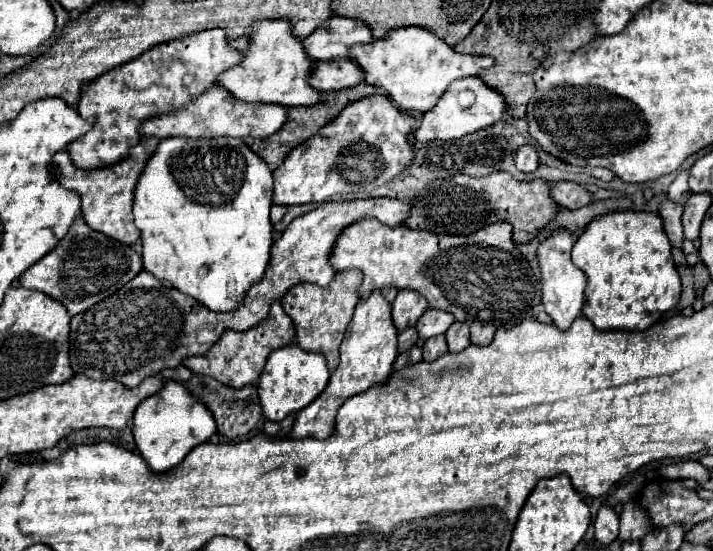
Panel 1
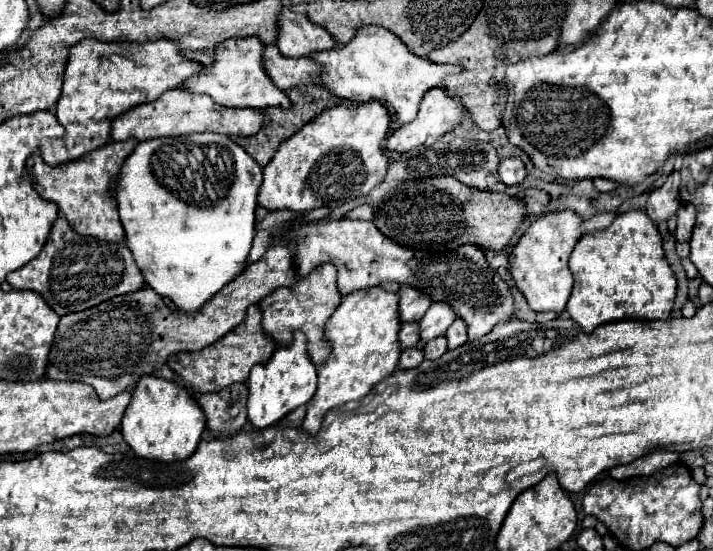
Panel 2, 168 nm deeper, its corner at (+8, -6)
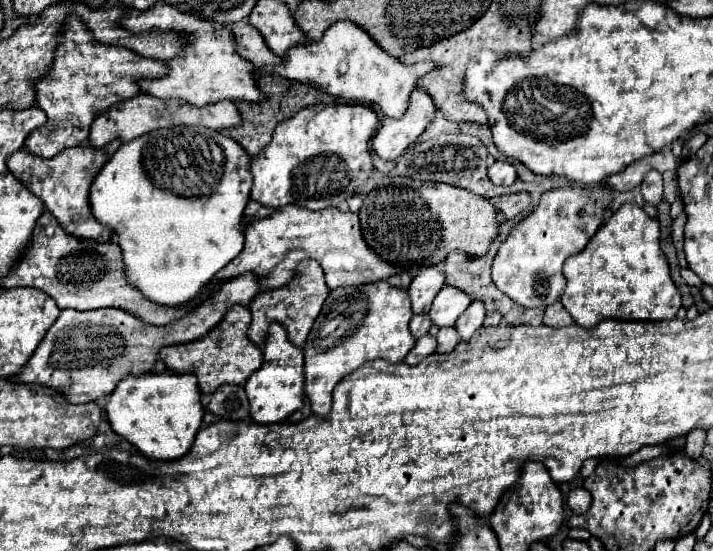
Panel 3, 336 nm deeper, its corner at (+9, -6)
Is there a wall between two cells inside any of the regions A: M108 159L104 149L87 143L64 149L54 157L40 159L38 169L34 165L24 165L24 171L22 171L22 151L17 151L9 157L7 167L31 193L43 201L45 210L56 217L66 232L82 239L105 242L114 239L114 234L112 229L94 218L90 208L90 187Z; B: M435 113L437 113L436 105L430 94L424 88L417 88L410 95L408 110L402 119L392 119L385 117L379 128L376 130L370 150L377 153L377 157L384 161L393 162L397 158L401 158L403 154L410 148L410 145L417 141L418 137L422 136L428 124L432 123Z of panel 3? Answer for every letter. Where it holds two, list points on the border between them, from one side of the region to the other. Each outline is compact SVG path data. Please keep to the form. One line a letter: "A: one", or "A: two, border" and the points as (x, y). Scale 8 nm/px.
A: one
B: one

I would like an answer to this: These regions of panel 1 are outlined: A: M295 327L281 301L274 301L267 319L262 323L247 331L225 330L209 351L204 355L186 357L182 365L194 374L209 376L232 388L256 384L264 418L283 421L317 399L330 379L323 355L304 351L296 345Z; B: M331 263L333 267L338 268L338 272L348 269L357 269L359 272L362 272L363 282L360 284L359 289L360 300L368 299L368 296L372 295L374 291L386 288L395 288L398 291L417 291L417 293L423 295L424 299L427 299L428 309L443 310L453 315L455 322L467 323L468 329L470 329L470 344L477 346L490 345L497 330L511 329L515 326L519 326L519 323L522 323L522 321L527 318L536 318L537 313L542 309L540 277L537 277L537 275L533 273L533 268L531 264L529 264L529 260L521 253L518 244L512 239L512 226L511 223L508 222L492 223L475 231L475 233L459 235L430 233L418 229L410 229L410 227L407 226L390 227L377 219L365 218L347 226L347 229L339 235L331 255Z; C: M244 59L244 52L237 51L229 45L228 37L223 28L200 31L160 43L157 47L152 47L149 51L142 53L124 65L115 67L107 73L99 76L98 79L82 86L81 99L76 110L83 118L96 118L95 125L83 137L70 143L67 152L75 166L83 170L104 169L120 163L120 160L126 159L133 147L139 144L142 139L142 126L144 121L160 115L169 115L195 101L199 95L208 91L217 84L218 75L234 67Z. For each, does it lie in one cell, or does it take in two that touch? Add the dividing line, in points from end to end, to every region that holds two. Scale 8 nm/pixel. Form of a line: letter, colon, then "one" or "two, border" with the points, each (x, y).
A: two, border (295, 342), (293, 341), (276, 348), (266, 357), (262, 371), (257, 379), (257, 384)
B: one
C: one

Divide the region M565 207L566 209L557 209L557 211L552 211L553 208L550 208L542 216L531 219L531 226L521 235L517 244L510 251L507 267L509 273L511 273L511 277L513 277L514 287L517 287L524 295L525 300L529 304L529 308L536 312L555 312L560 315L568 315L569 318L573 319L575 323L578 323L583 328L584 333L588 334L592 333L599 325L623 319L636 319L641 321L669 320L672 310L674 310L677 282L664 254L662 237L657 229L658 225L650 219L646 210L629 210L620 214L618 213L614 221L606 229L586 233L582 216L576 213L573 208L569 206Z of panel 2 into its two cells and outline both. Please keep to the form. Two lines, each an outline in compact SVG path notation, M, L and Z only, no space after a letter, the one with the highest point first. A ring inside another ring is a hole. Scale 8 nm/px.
M573 208L548 209L542 216L535 217L531 226L521 235L510 251L507 267L514 287L524 295L529 308L536 312L555 312L565 315L565 307L571 296L574 277L569 270L569 256L581 236L586 233L584 219Z
M629 210L618 213L606 229L585 233L577 241L568 261L574 285L565 307L565 315L578 323L584 333L592 333L599 325L623 319L666 321L671 318L677 282L665 257L662 237L657 228L658 225L650 219L646 210Z

